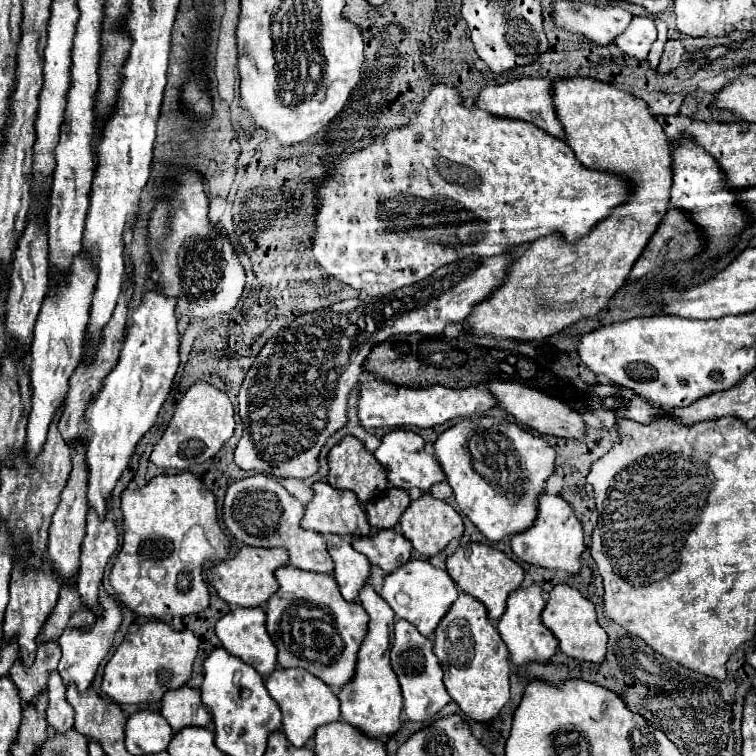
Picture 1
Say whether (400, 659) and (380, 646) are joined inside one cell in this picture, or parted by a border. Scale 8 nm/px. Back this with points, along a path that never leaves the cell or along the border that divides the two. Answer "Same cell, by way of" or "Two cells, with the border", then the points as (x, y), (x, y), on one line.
Two cells, with the border (396, 620), (394, 641), (392, 642), (390, 652), (390, 664), (393, 671), (397, 674), (402, 689), (404, 699), (403, 720)

